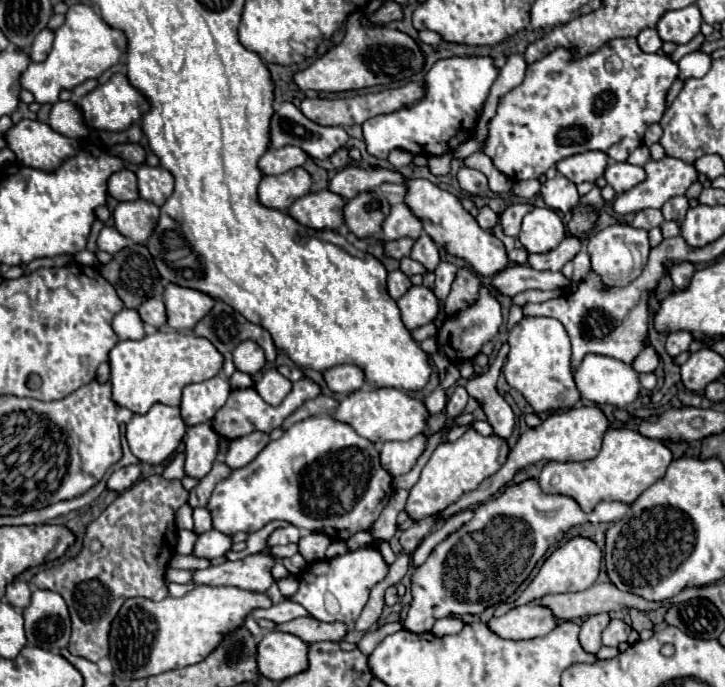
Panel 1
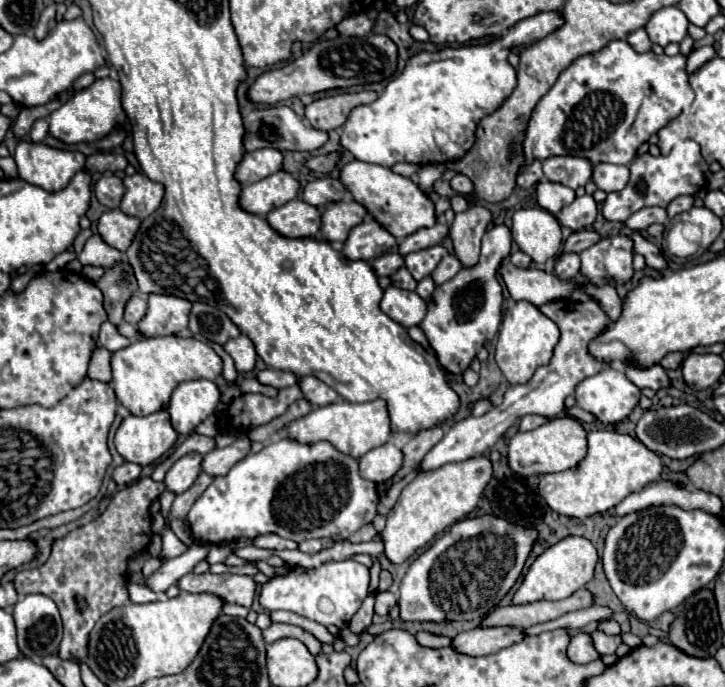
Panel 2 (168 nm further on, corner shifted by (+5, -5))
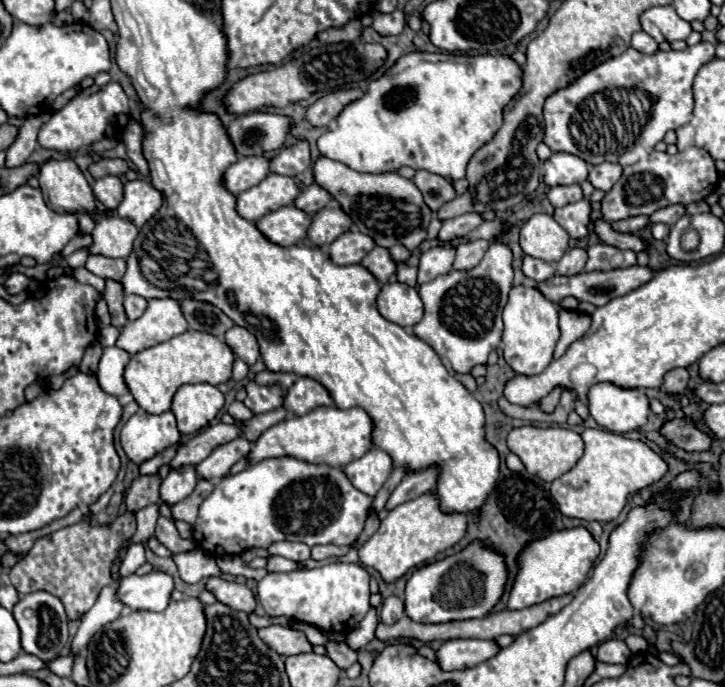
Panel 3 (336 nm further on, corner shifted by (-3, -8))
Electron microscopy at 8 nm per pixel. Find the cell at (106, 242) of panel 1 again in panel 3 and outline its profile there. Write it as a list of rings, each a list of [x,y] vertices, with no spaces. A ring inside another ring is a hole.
[[[90,255],[86,261],[86,269],[102,279],[120,281],[126,273],[126,259],[112,259],[104,255]]]

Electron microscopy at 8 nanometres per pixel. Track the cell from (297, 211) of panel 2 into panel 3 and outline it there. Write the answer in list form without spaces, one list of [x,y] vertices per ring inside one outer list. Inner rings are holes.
[[[288,205],[288,207],[280,207],[280,209],[264,215],[264,219],[258,219],[256,227],[272,243],[288,247],[288,245],[306,241],[310,223],[312,223],[312,217],[308,213],[304,213],[296,205]]]

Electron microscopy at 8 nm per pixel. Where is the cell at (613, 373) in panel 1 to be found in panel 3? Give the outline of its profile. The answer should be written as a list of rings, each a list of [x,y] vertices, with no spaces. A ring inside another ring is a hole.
[[[608,381],[590,387],[588,409],[594,421],[612,433],[640,429],[650,413],[648,397],[642,389],[624,389]]]

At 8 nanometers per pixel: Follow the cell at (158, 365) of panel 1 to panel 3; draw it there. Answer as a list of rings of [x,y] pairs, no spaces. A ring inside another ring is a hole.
[[[186,331],[172,337],[170,341],[148,347],[140,353],[134,353],[130,363],[124,369],[124,381],[134,395],[136,403],[152,415],[160,415],[172,407],[172,397],[186,383],[210,383],[220,385],[232,377],[234,355],[232,349],[216,339],[214,335],[202,331]]]

